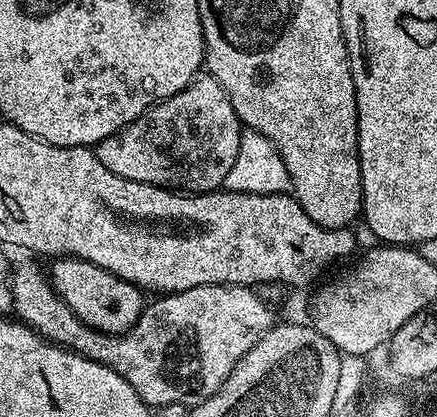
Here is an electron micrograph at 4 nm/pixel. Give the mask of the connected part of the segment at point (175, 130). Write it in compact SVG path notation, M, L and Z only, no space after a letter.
M199 75L188 83L188 87L184 87L184 91L176 91L176 95L144 111L144 115L128 123L128 127L108 135L108 139L93 146L93 151L96 159L100 159L100 163L104 163L108 171L112 171L112 175L120 175L136 183L161 185L171 191L185 191L190 195L212 193L225 186L228 171L232 171L232 163L236 163L243 132L244 126L239 121L224 87L220 87L220 83L216 83L212 76Z

